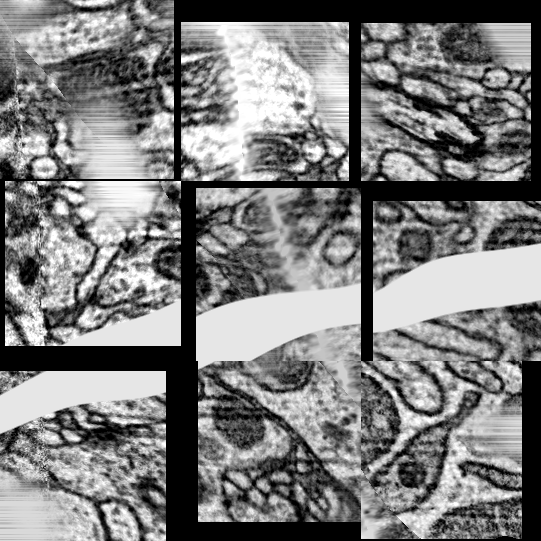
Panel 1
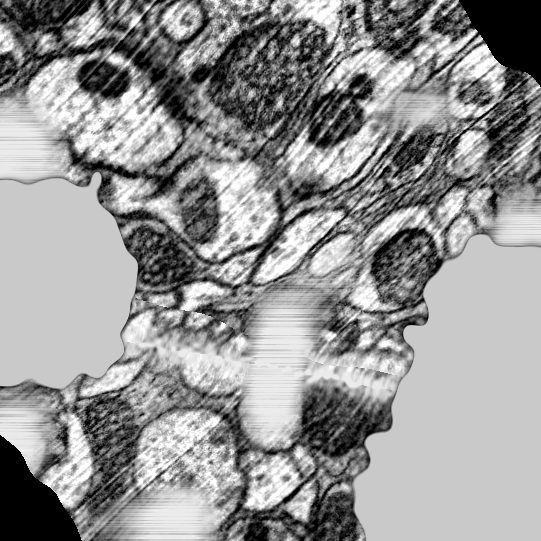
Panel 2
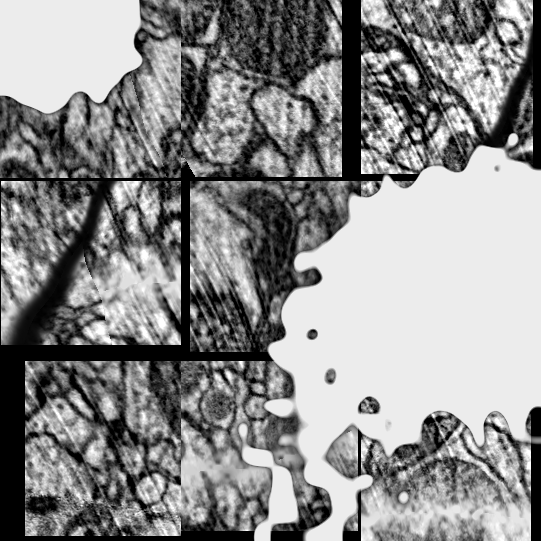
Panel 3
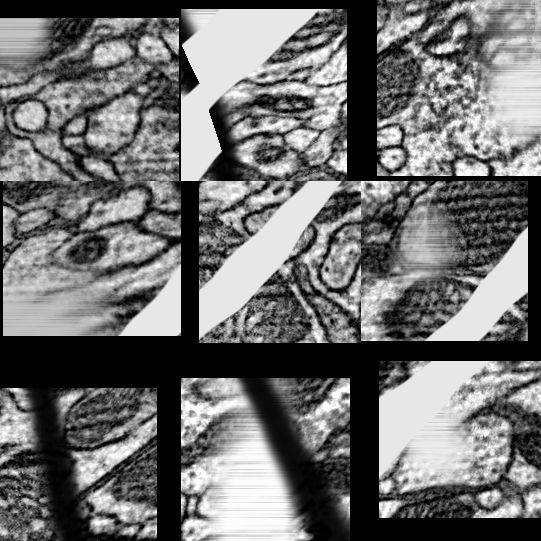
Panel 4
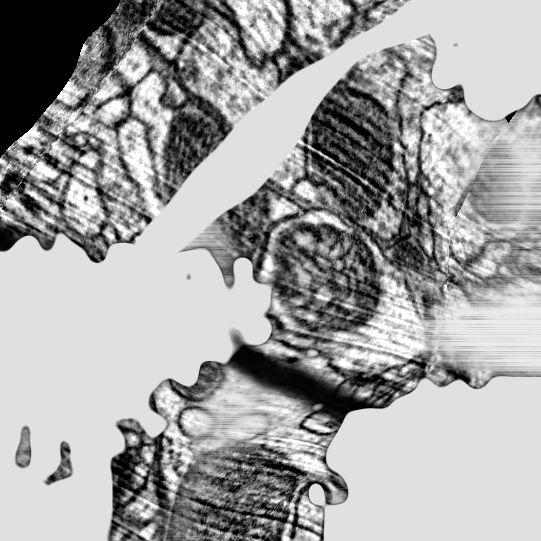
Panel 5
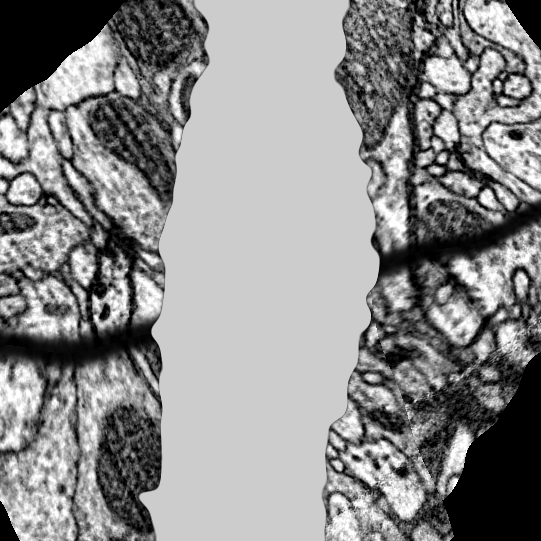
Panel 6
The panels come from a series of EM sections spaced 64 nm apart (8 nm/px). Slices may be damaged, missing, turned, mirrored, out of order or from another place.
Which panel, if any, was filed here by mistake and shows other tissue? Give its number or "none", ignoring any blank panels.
2

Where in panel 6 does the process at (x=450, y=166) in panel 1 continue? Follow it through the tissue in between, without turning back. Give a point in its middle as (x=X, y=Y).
(x=126, y=81)

